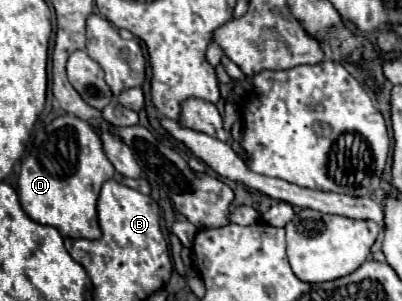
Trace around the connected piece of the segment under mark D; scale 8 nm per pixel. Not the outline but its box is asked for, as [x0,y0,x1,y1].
[18,114,116,240]

